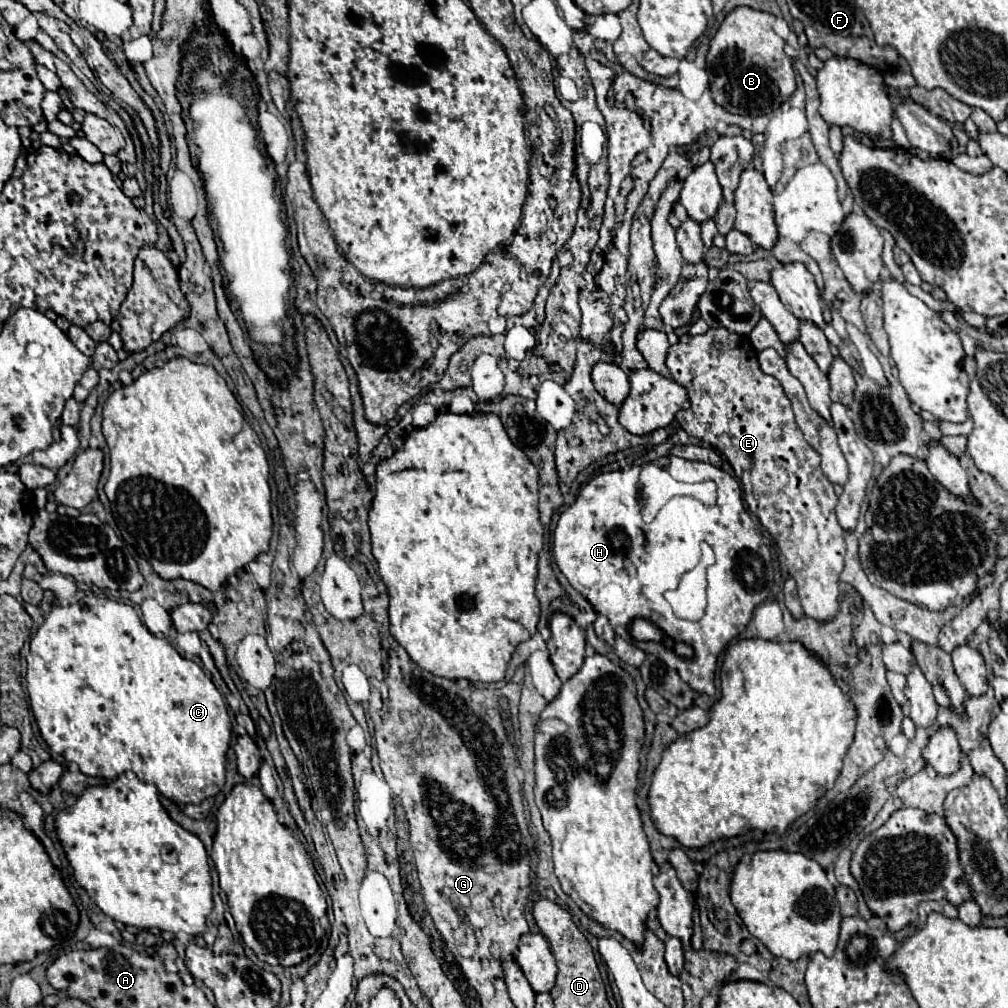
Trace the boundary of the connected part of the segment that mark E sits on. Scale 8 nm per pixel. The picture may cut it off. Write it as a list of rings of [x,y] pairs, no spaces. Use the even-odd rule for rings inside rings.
[[[709,327],[703,335],[681,335],[677,345],[669,347],[665,363],[671,371],[671,377],[687,389],[691,403],[689,409],[681,409],[677,413],[679,425],[689,435],[711,443],[729,459],[735,475],[741,479],[743,499],[749,511],[757,515],[761,525],[773,535],[785,557],[791,577],[797,581],[797,591],[805,615],[817,621],[833,619],[839,597],[837,583],[845,557],[845,531],[835,517],[837,495],[833,491],[833,483],[825,479],[817,451],[805,443],[781,383],[761,371],[757,363],[757,351],[753,349],[749,337],[733,335],[733,331],[725,331],[725,327]]]

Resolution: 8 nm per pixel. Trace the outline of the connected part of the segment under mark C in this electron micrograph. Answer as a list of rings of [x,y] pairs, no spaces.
[[[87,594],[79,603],[69,605],[69,607],[53,607],[53,611],[45,617],[45,623],[37,629],[35,637],[31,639],[31,655],[27,657],[27,691],[29,691],[29,701],[31,709],[35,715],[35,721],[39,725],[43,741],[49,745],[51,751],[63,755],[67,761],[77,763],[81,773],[89,777],[101,777],[101,779],[115,779],[117,775],[133,769],[141,781],[155,783],[161,795],[175,803],[201,803],[205,797],[217,795],[223,785],[225,785],[225,753],[230,748],[231,743],[231,721],[227,715],[225,701],[213,681],[203,673],[203,669],[187,657],[181,657],[177,649],[167,641],[155,637],[139,619],[137,611],[128,604],[98,597],[95,594]]]

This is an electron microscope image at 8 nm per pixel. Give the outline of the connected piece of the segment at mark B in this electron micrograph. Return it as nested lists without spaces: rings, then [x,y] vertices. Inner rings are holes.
[[[735,7],[711,39],[707,73],[717,105],[735,115],[765,115],[795,91],[793,59],[785,55],[785,41],[773,31],[775,15],[751,7]]]

